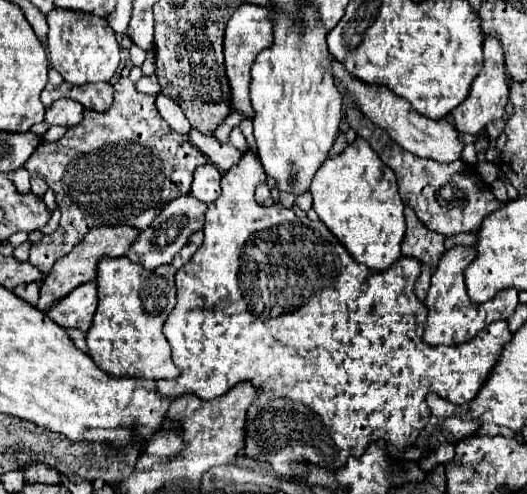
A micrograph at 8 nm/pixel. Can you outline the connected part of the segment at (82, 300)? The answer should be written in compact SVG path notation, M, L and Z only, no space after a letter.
M87 282L83 286L77 286L69 296L59 300L47 316L57 322L59 326L79 328L83 332L89 330L93 322L93 314L97 310L97 284Z

